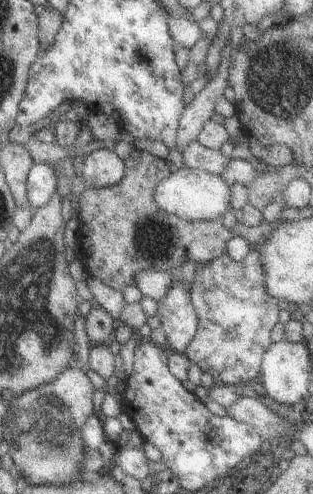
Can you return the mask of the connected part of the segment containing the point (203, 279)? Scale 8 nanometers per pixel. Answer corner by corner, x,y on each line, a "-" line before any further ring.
250,247
244,258
235,261
226,253
197,265
189,296
196,316
196,331
183,354
207,372
215,383
251,384
257,380
261,356
271,344
269,332
277,322
277,299
265,294
263,269
257,250

